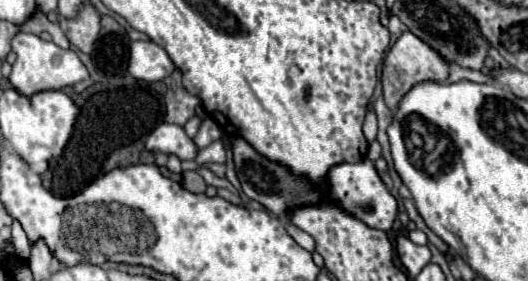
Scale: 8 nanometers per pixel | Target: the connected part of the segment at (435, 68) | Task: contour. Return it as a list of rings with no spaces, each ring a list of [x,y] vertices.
[[[403,32],[399,36],[399,40],[391,46],[385,62],[383,62],[383,74],[381,74],[381,82],[383,82],[383,98],[387,102],[387,106],[391,110],[397,108],[399,100],[419,82],[425,80],[435,80],[435,82],[443,82],[449,76],[449,66],[447,62],[443,62],[443,58],[439,58],[439,54],[435,54],[435,50],[431,50],[431,46],[427,46],[421,38],[415,38],[413,32]]]

